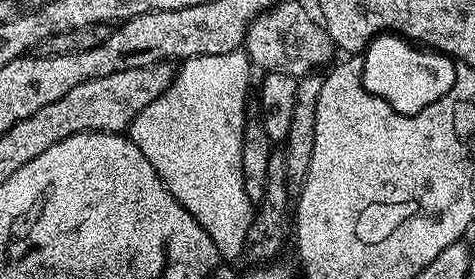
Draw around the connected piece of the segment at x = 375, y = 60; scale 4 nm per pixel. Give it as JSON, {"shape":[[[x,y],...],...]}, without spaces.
{"shape":[[[389,31],[376,36],[364,49],[362,58],[362,85],[370,94],[385,99],[401,115],[412,117],[419,114],[425,107],[431,106],[437,99],[448,94],[456,83],[456,62],[447,54],[415,46],[406,38]]]}

